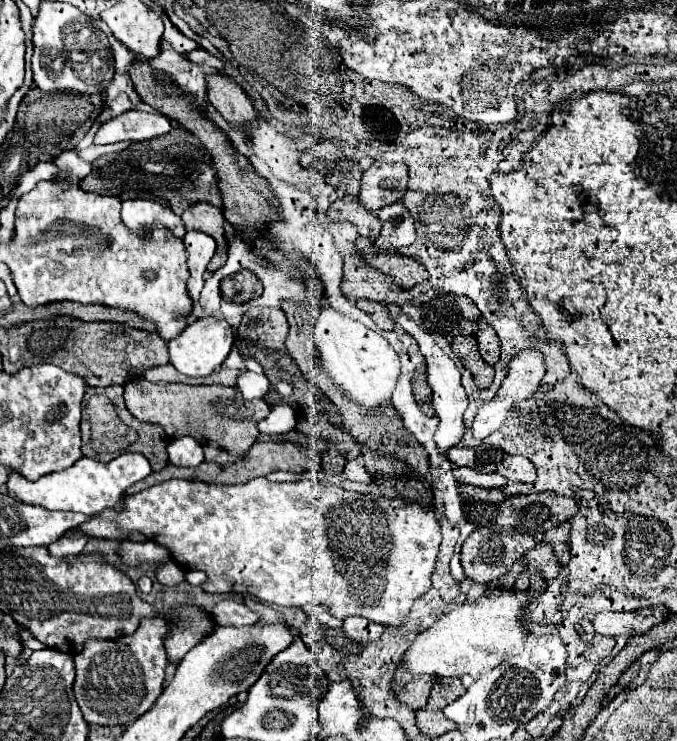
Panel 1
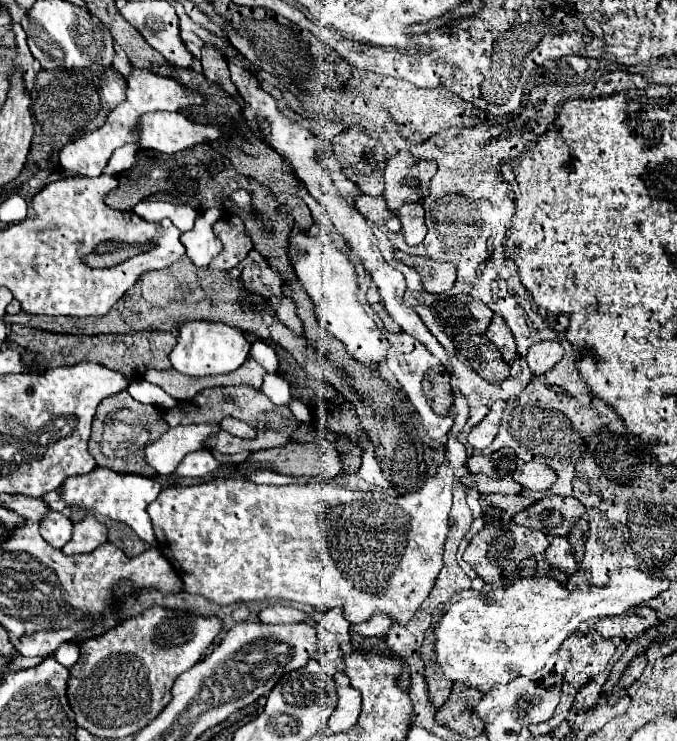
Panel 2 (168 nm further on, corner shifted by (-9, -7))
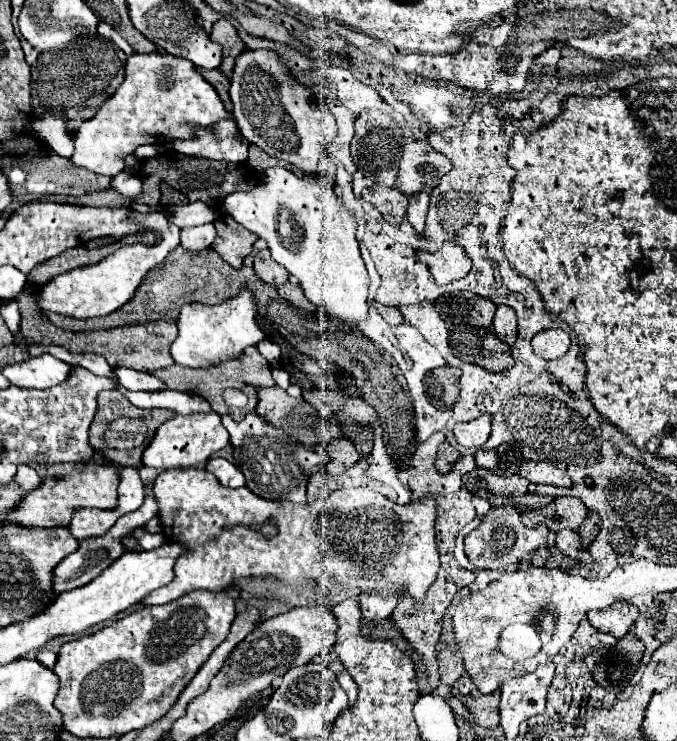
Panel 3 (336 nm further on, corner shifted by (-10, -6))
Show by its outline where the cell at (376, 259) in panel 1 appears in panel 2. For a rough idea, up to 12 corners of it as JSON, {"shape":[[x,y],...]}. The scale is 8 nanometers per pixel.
{"shape":[[433,261],[423,275],[425,291],[445,293],[455,283],[453,263]]}

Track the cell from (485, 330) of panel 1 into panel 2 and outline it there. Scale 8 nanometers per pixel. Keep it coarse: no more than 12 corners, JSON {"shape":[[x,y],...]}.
{"shape":[[493,315],[487,335],[507,363],[515,359],[515,339],[503,317]]}

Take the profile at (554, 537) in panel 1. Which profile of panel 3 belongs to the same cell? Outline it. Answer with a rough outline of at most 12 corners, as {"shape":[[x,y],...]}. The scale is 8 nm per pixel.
{"shape":[[594,512],[584,518],[578,534],[584,548],[600,530],[600,516]]}

